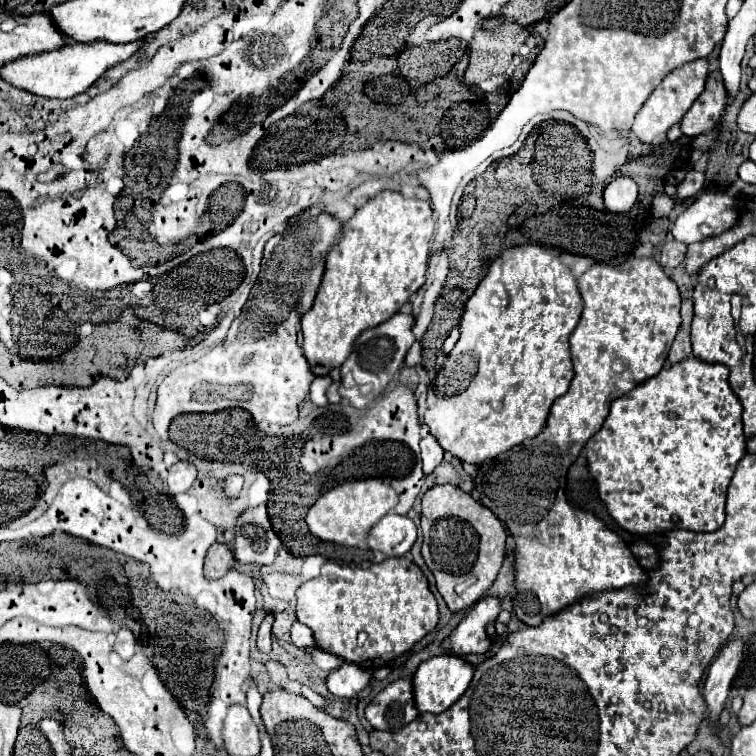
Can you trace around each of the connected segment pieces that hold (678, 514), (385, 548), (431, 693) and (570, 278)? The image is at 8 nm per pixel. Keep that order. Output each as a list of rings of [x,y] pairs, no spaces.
[[[689,356],[679,364],[663,366],[659,374],[641,382],[611,404],[611,412],[601,432],[587,442],[585,450],[589,472],[599,486],[599,498],[621,528],[633,534],[663,534],[675,528],[713,532],[723,526],[727,486],[735,474],[737,462],[747,452],[741,404],[733,394],[727,376],[727,366]]]
[[[395,512],[383,516],[367,536],[367,546],[371,550],[379,550],[385,556],[403,556],[411,550],[417,538],[417,528],[411,518],[399,516]]]
[[[433,656],[425,662],[421,662],[413,674],[413,698],[415,698],[415,708],[419,712],[431,712],[431,714],[441,714],[445,712],[459,696],[467,690],[469,682],[473,678],[473,666],[461,660],[459,656]]]
[[[541,244],[513,246],[503,250],[489,264],[485,278],[479,282],[461,314],[459,340],[437,368],[437,376],[427,392],[427,410],[453,410],[445,412],[451,414],[453,422],[435,422],[425,418],[425,424],[445,452],[451,452],[463,462],[477,464],[485,458],[495,458],[507,452],[507,448],[523,442],[525,438],[533,438],[543,430],[553,402],[567,392],[569,382],[573,380],[569,336],[579,324],[581,310],[583,300],[577,288],[577,278],[551,248]]]

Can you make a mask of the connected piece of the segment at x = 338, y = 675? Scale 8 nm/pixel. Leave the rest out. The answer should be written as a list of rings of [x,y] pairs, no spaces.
[[[343,662],[341,668],[333,670],[327,676],[325,684],[333,696],[353,698],[369,684],[369,680],[371,680],[371,674],[365,668],[359,668],[357,664],[351,664],[351,662]]]

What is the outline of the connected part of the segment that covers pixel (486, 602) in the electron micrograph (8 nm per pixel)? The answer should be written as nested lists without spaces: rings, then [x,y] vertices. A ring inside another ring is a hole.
[[[485,596],[475,608],[459,622],[449,638],[449,648],[453,654],[487,654],[491,650],[491,640],[485,632],[487,624],[495,624],[495,616],[501,612],[499,598]]]

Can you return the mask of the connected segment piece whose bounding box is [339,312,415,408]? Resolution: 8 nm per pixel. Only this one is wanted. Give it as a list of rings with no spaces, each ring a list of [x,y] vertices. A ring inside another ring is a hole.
[[[397,312],[387,322],[379,324],[371,330],[365,330],[357,338],[355,350],[341,364],[341,386],[339,386],[341,398],[349,400],[351,406],[355,406],[355,408],[367,408],[383,392],[383,388],[389,384],[389,380],[399,370],[401,362],[405,360],[407,350],[415,342],[415,336],[411,332],[413,322],[415,322],[415,318],[411,314]]]

